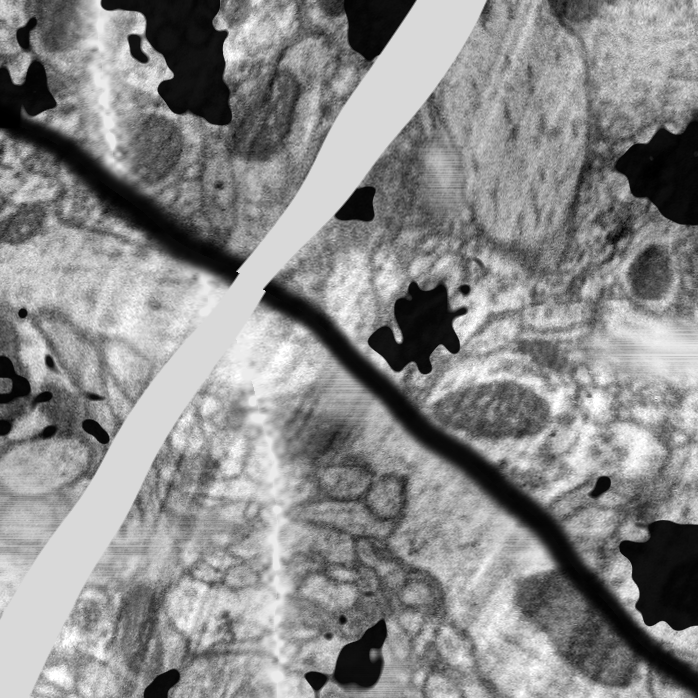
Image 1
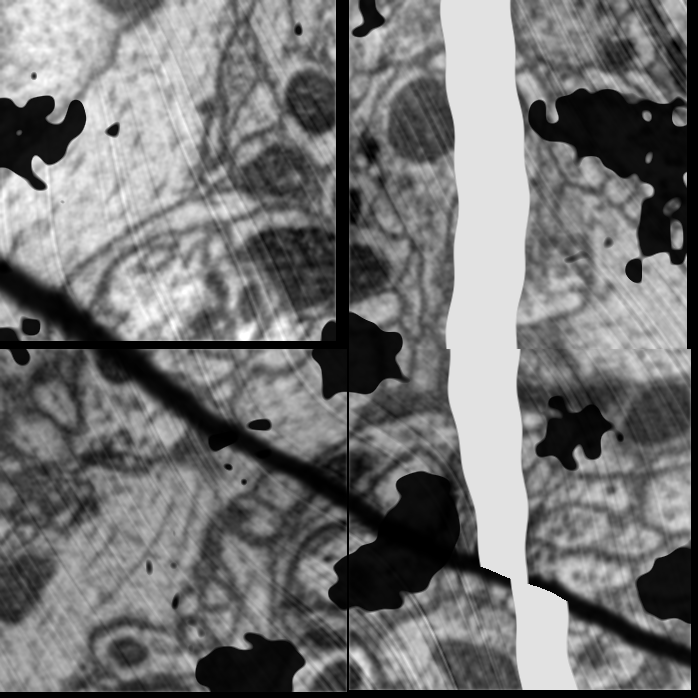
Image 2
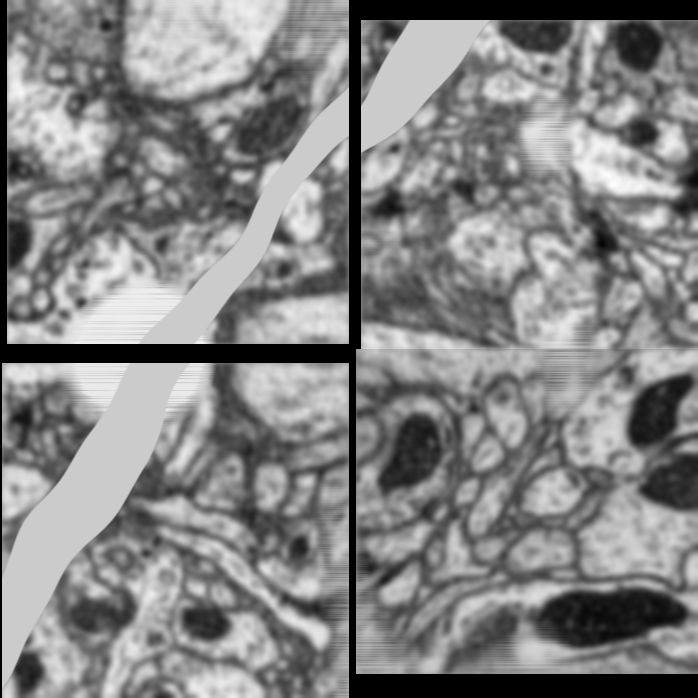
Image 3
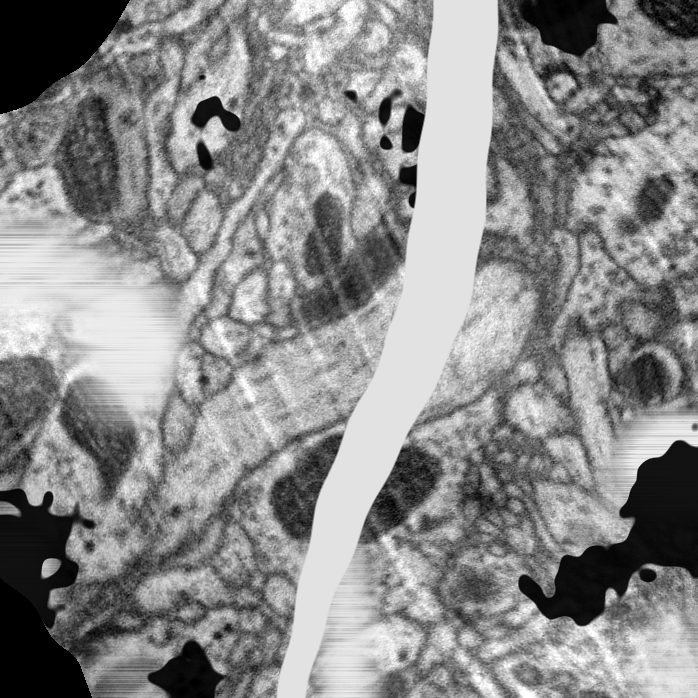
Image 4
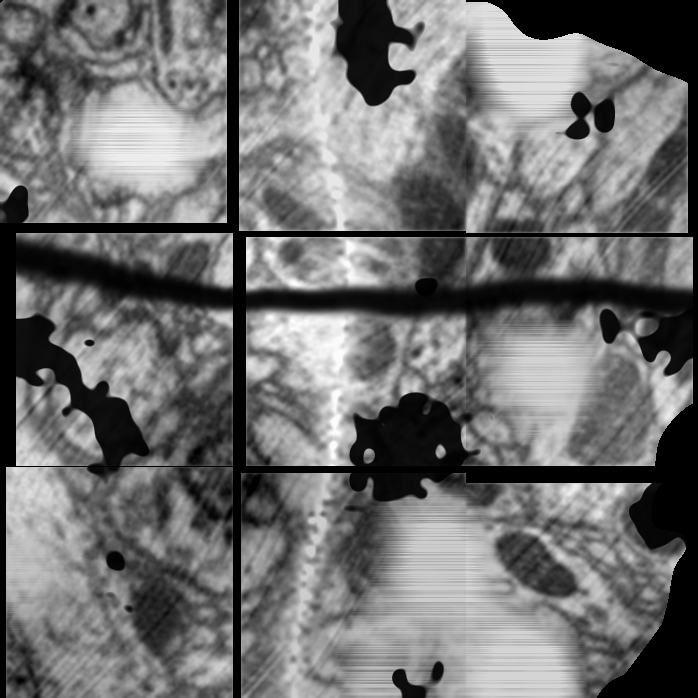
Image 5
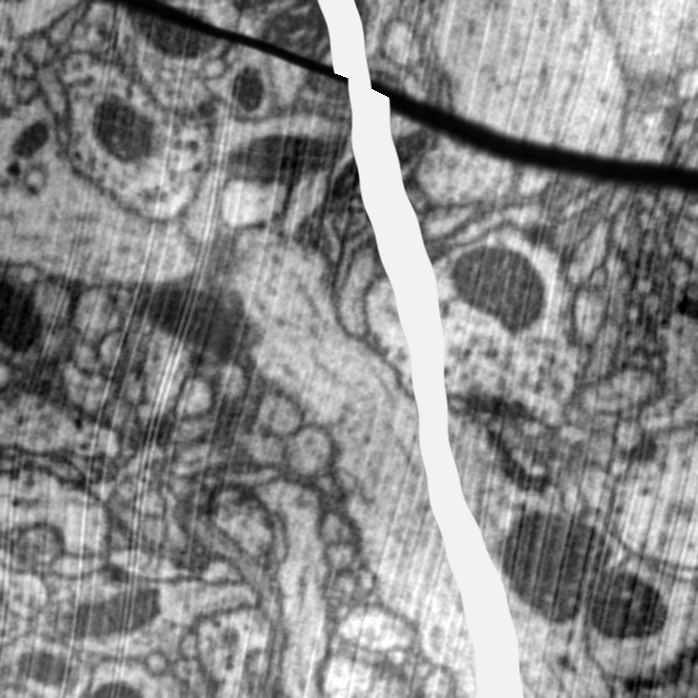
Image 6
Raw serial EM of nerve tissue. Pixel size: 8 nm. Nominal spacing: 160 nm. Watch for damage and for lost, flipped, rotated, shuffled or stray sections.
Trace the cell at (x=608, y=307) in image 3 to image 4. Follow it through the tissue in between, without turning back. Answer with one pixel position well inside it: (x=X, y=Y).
(x=280, y=594)

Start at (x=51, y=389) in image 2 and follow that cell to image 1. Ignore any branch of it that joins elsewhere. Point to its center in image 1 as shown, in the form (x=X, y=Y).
(x=599, y=405)

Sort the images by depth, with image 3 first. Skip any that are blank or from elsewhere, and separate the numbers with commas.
3, 4, 1, 6, 2, 5

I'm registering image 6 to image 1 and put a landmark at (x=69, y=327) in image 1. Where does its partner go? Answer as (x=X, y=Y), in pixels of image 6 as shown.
(x=52, y=263)

